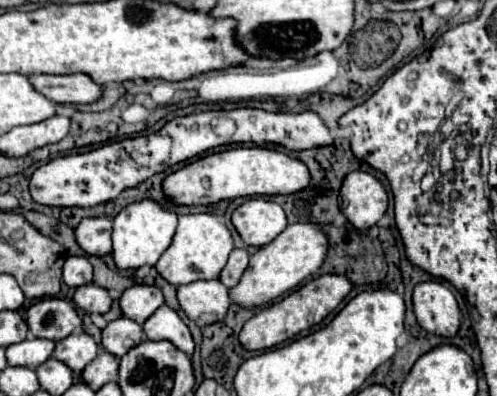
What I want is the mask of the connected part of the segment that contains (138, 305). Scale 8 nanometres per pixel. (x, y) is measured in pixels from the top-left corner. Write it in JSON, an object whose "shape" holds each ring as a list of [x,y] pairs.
{"shape":[[[151,285],[129,287],[119,297],[119,307],[121,307],[123,315],[137,321],[139,325],[145,323],[163,303],[165,303],[163,293]]]}

